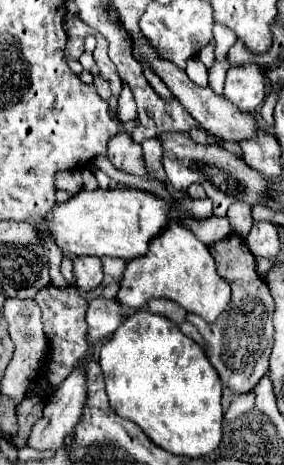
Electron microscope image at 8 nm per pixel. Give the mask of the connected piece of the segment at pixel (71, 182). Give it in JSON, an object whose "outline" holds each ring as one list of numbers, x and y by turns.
{"outline":[[78,169,60,171,54,179,56,189,68,191,70,195,76,195,78,191,84,189,84,185,82,185,82,173]]}

